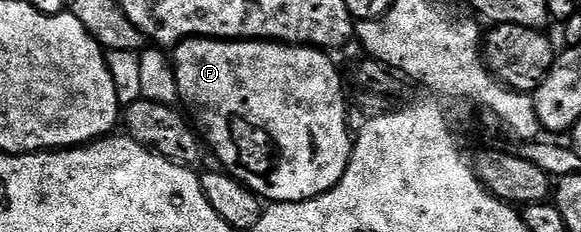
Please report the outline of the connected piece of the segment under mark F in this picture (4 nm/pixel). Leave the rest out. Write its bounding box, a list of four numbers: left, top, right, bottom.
[173,37,353,204]

